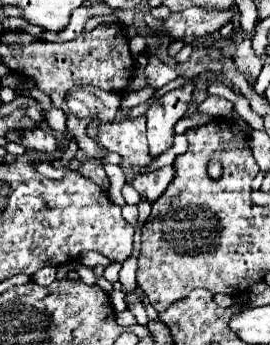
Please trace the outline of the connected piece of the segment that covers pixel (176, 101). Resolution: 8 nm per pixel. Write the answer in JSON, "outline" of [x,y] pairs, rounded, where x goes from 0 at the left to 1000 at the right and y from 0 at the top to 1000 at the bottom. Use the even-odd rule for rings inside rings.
{"outline":[[[693,241],[678,252],[656,252],[648,264],[611,270],[581,287],[544,322],[544,403],[559,426],[559,449],[596,449],[641,420],[641,368],[678,333],[693,328],[693,304],[707,299],[722,246]]]}

